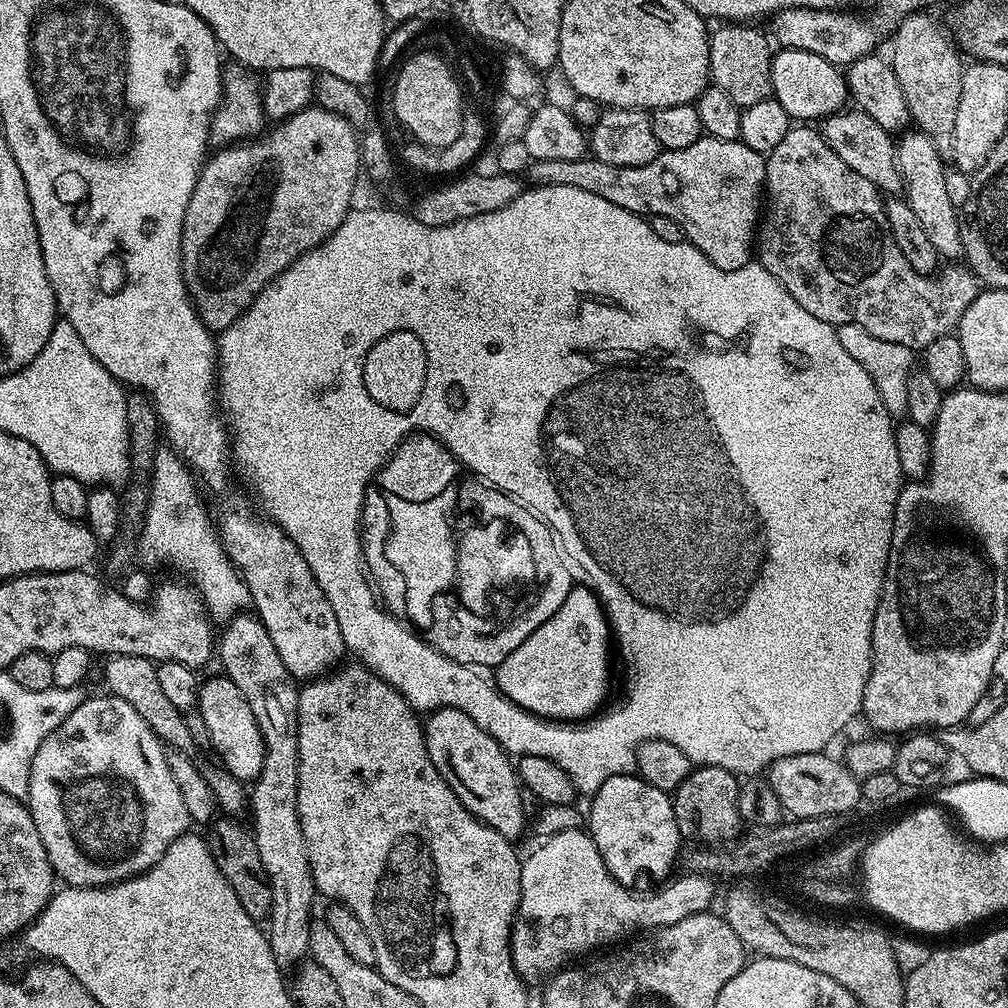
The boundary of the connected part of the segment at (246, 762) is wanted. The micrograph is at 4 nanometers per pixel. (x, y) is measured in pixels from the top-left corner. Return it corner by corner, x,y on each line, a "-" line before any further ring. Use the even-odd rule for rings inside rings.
212,676
205,684
203,681
199,685
198,711
210,730
211,751
214,750
220,755
219,763
223,768
234,774
234,778
245,782
255,781
264,761
264,739
262,730
254,718
254,710
250,710
250,702
246,702
242,690
234,686
229,676

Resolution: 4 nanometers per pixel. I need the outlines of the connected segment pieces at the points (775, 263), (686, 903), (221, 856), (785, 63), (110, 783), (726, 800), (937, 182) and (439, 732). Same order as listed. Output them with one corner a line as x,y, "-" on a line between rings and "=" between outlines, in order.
789,127
786,138
782,138
782,142
778,142
778,146
774,146
774,150
767,153
764,162
766,207
763,209
762,219
758,224
758,239
754,244
758,263
766,270
770,270
770,274
774,274
774,278
778,278
778,282
782,282
782,286
786,286
790,298
794,298
794,302
798,302
798,306
802,306
802,310
806,310
806,314
810,314
814,318
822,318
822,322
827,324
833,326
857,324
870,334
874,334
874,338
886,338
886,342
898,342
913,350
928,348
930,342
934,342
934,338
953,335
959,329
960,316
966,310
966,306
970,306
970,302
974,302
974,298
980,296
981,289
979,287
943,288
936,278
919,276
910,266
910,262
906,262
906,258
902,258
902,250
898,250
898,246
894,246
892,237
886,231
886,214
880,189
873,186
866,178
862,178
862,174
858,174
858,170
850,170
850,166
846,166
846,162
842,162
842,158
838,158
838,154
834,154
834,150
825,142
823,135
817,129
815,132
812,128
815,127
=
587,831
563,832
547,837
541,844
544,844
541,848
534,849
529,856
525,855
520,865
520,905
516,911
516,920
512,923
512,961
525,985
533,986
539,980
547,981
556,976
565,965
575,961
572,960
575,956
590,951
592,947
615,945
641,930
655,930
666,924
682,922
682,918
709,911
713,907
717,881
711,875
689,871
688,876
681,880
673,879
665,892
657,896
644,896
648,894
637,894
612,877
606,862
602,862
602,854
598,854
598,846
=
236,818
213,819
206,832
208,849
218,870
222,870
226,882
230,882
230,890
234,890
238,902
242,902
242,910
246,910
252,920
264,922
272,915
272,887
262,866
262,854
258,854
255,835
246,828
244,832
240,822
=
780,48
772,57
772,96
786,110
786,114
796,122
820,122
833,112
845,107
844,100
849,99
846,76
837,65
826,62
826,58
818,58
818,54
810,54
797,48
=
103,694
85,699
83,704
66,718
58,730
54,730
42,742
38,754
34,754
30,766
30,786
26,803
34,818
34,826
38,826
38,834
42,838
42,846
46,846
46,854
52,863
52,870
65,885
73,888
103,888
110,884
119,884
140,876
148,869
156,867
156,863
164,857
166,850
173,842
189,831
190,821
186,814
186,806
182,806
182,794
178,794
178,786
174,783
174,774
170,774
170,766
166,762
166,748
160,739
152,733
150,726
142,722
138,710
130,706
130,702
122,702
122,698
111,694
=
709,764
693,767
686,782
682,782
672,796
672,809
681,837
685,841
697,840
700,846
724,846
735,841
742,832
741,787
736,773
730,770
=
908,130
895,141
896,165
900,171
902,192
908,201
910,210
914,210
922,230
926,230
934,250
945,261
960,260
964,255
960,237
960,217
958,210
950,204
946,195
944,177
946,165
940,157
941,149
935,141
919,130
=
437,708
423,721
424,741
430,754
430,762
442,774
446,786
458,794
458,802
470,810
475,820
498,830
507,840
519,841
524,832
526,817
519,801
518,768
513,757
470,714
453,708

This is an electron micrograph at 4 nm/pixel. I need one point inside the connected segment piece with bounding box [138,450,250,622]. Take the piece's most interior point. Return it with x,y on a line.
175,529

